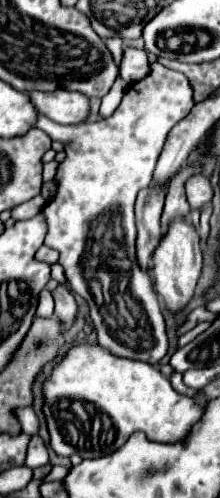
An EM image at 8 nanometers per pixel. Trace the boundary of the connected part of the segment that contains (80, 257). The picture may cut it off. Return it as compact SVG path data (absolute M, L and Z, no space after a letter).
M152 64L148 78L132 84L120 106L110 118L98 122L84 122L80 126L58 124L46 116L38 116L34 126L44 130L52 140L64 144L66 160L58 166L56 180L58 192L46 204L44 214L48 222L46 246L60 252L60 264L66 272L70 290L82 296L90 308L90 320L98 334L98 344L122 358L134 358L148 364L158 364L168 350L168 338L164 328L164 316L160 312L158 296L152 288L150 276L140 268L136 260L136 224L134 224L134 202L142 188L150 186L156 160L162 152L162 144L170 128L182 120L194 106L192 88L184 74Z

